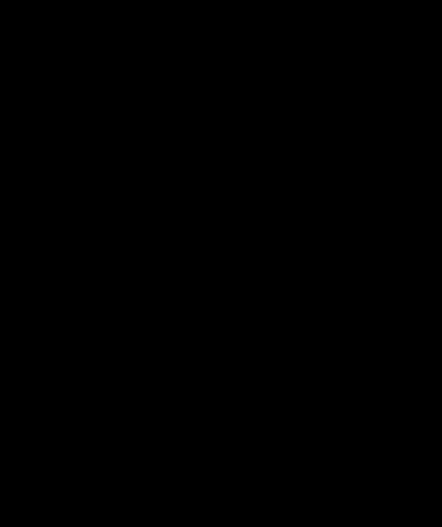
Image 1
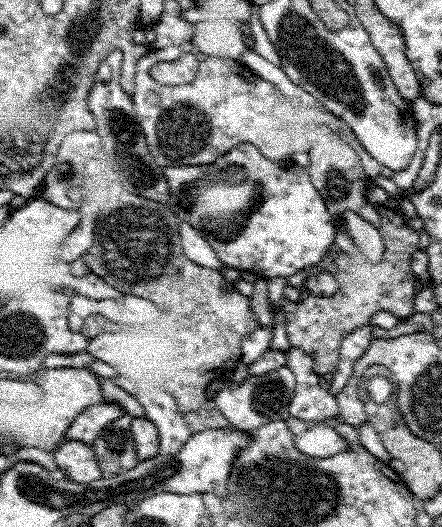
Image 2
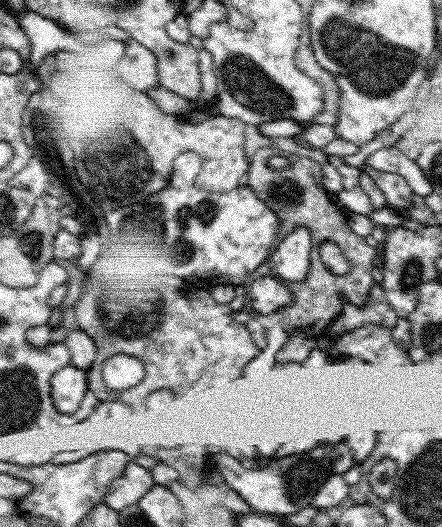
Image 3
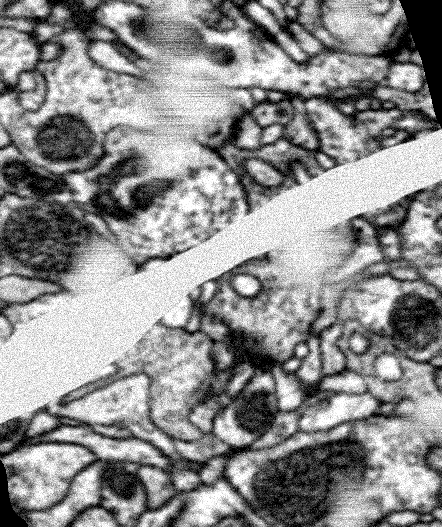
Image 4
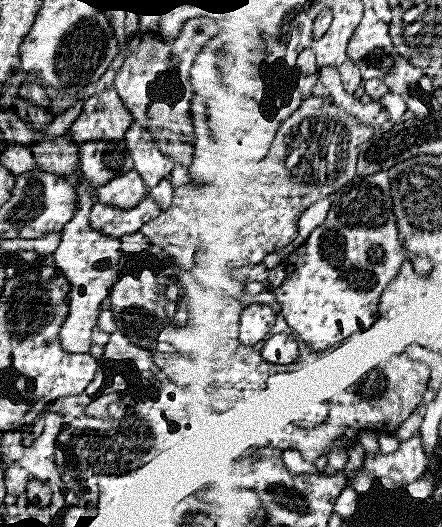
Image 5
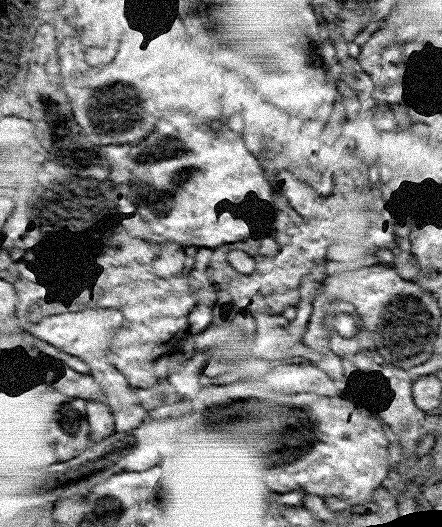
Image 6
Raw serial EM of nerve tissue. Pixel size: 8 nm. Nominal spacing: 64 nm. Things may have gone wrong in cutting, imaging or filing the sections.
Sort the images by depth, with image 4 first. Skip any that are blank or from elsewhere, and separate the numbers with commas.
4, 6, 2, 5, 3

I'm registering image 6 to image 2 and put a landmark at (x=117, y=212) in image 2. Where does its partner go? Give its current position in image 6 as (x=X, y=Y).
(x=53, y=195)

